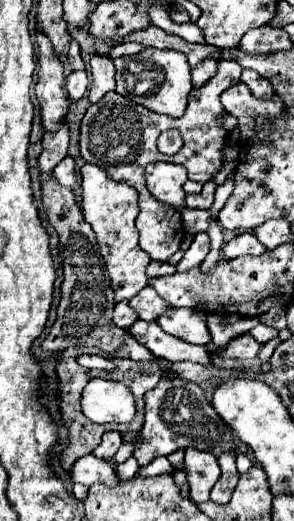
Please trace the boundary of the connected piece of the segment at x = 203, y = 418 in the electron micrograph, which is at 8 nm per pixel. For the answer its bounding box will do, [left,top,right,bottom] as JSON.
[133,383,235,467]

